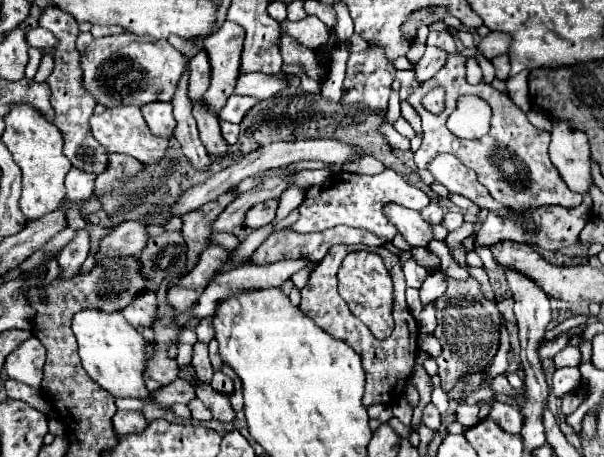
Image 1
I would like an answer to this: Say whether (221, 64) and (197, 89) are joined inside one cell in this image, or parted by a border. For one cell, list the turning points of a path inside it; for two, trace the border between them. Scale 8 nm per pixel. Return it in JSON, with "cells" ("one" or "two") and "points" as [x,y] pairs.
{"cells":"two","points":[[201,47],[204,47],[204,50],[208,53],[211,64],[210,87],[202,96],[201,101]]}

